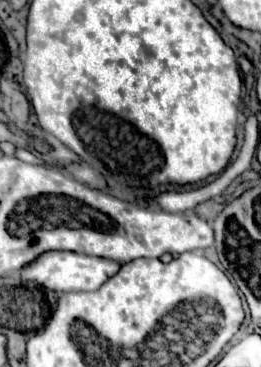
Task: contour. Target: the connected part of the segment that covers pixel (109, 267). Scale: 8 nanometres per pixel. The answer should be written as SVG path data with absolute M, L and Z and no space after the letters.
M53 250L53 252L43 252L41 256L37 256L37 260L33 260L33 264L25 264L25 268L21 268L19 276L21 276L21 280L37 282L39 286L43 286L47 290L81 292L81 290L97 290L107 278L117 274L117 270L119 270L119 264L113 260L93 258L87 254L77 254L77 252Z

